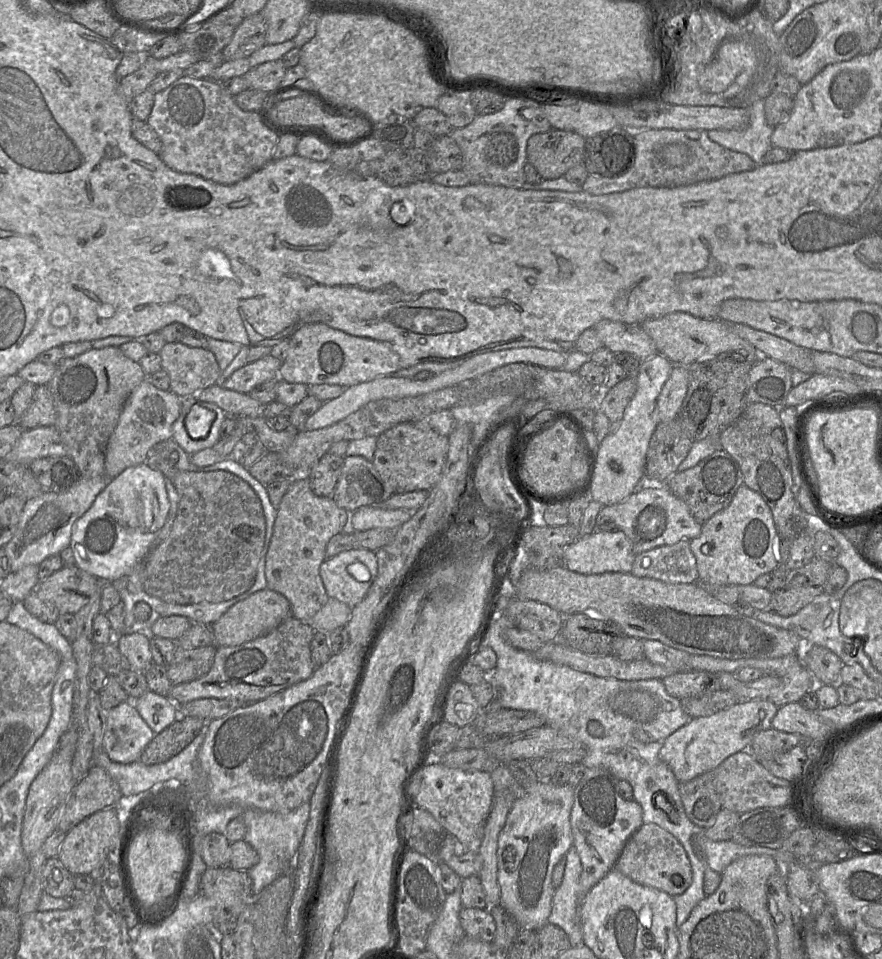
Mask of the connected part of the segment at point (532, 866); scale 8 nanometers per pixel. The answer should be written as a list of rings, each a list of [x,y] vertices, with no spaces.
[[[535,779],[513,803],[498,838],[498,883],[501,905],[521,930],[538,930],[552,910],[555,866],[573,847],[571,811],[575,788],[556,785],[548,779]]]

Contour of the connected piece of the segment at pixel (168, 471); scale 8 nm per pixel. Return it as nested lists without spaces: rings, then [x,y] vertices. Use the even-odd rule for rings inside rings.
[[[163,451],[156,455],[148,454],[145,463],[162,472],[174,484],[179,495],[179,507],[169,536],[147,555],[142,582],[144,591],[165,602],[181,605],[227,601],[248,591],[256,579],[266,533],[262,503],[253,488],[236,474],[178,470],[170,465],[168,454]]]

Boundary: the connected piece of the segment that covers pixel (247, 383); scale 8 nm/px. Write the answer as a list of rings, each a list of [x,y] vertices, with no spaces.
[[[268,355],[239,368],[227,379],[222,379],[221,385],[235,392],[247,394],[264,382],[277,381],[281,364],[279,359]]]

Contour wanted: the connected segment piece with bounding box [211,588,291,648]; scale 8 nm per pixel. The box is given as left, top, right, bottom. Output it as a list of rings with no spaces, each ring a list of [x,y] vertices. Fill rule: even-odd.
[[[260,590],[250,597],[234,604],[219,620],[211,625],[214,646],[237,646],[256,639],[276,628],[284,619],[291,616],[290,603],[280,593],[271,590]]]

